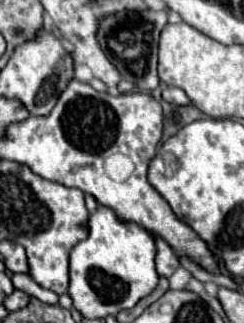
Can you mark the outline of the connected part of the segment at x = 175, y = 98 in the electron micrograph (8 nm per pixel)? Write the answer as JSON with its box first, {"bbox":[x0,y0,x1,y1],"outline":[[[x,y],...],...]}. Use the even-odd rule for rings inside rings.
{"bbox":[162,88,190,106],"outline":[[[166,88],[166,90],[162,92],[162,98],[164,98],[166,102],[174,104],[174,106],[186,106],[186,104],[190,104],[188,96],[186,96],[180,88]]]}

